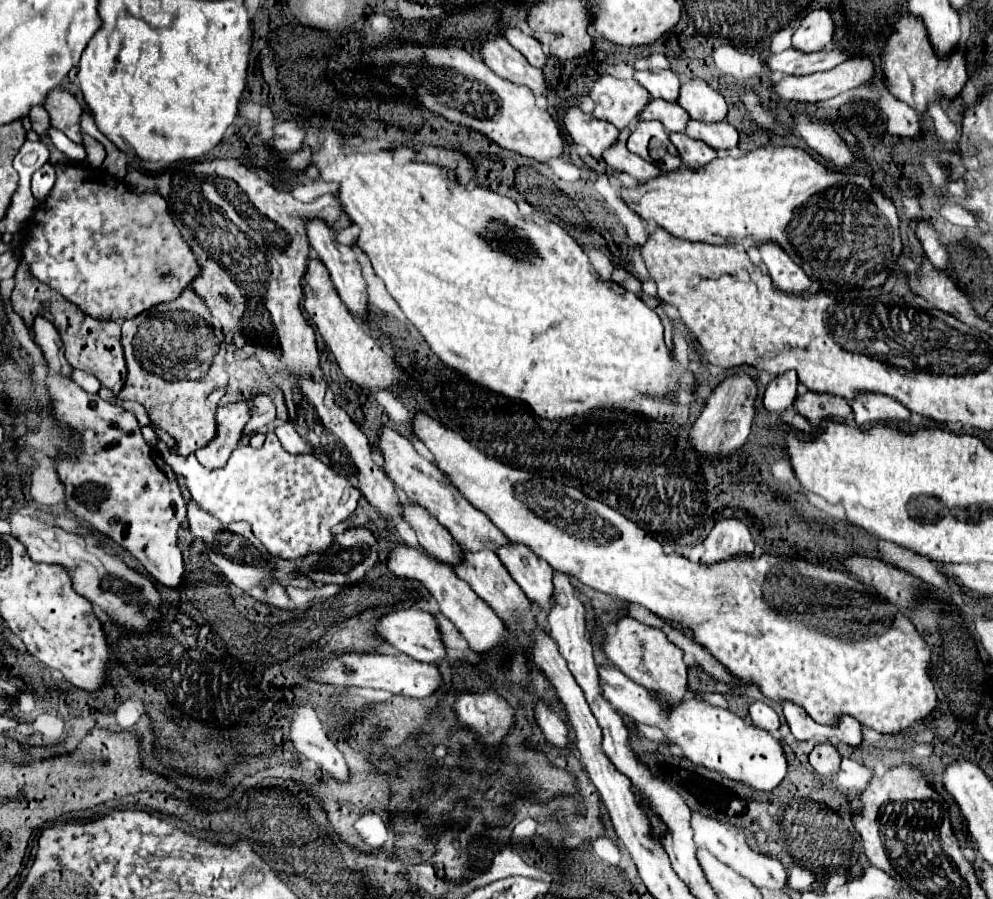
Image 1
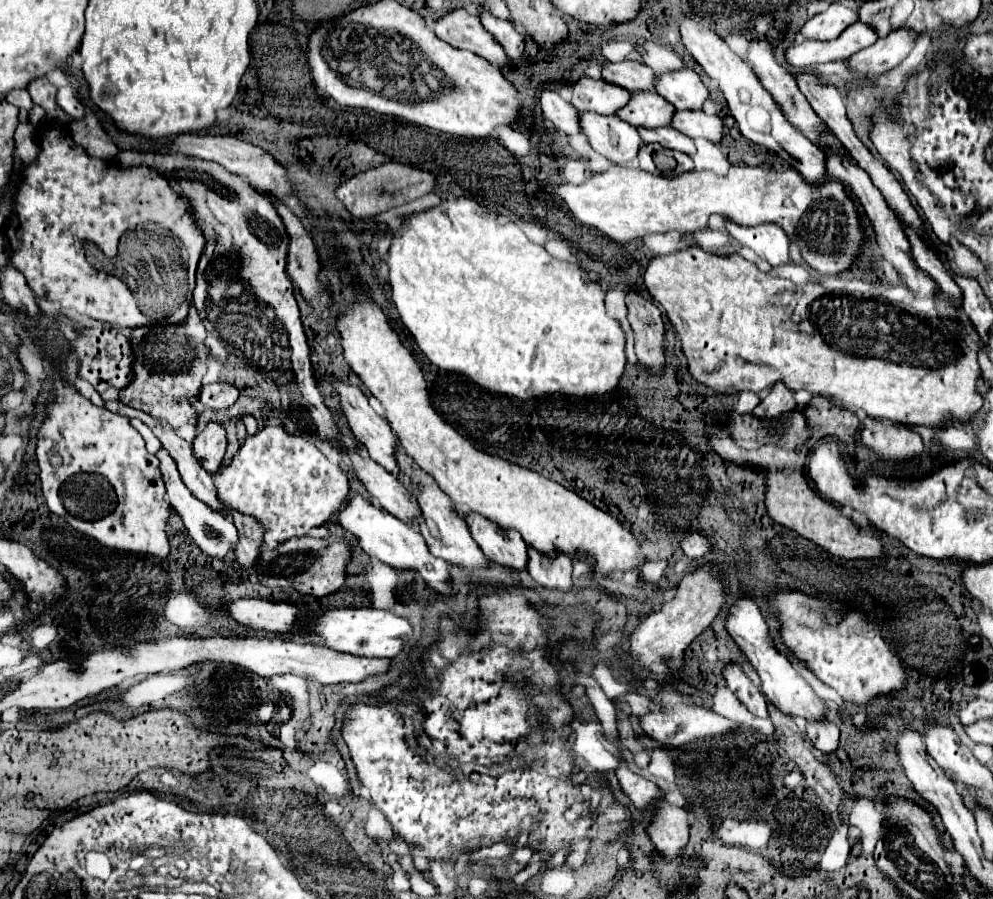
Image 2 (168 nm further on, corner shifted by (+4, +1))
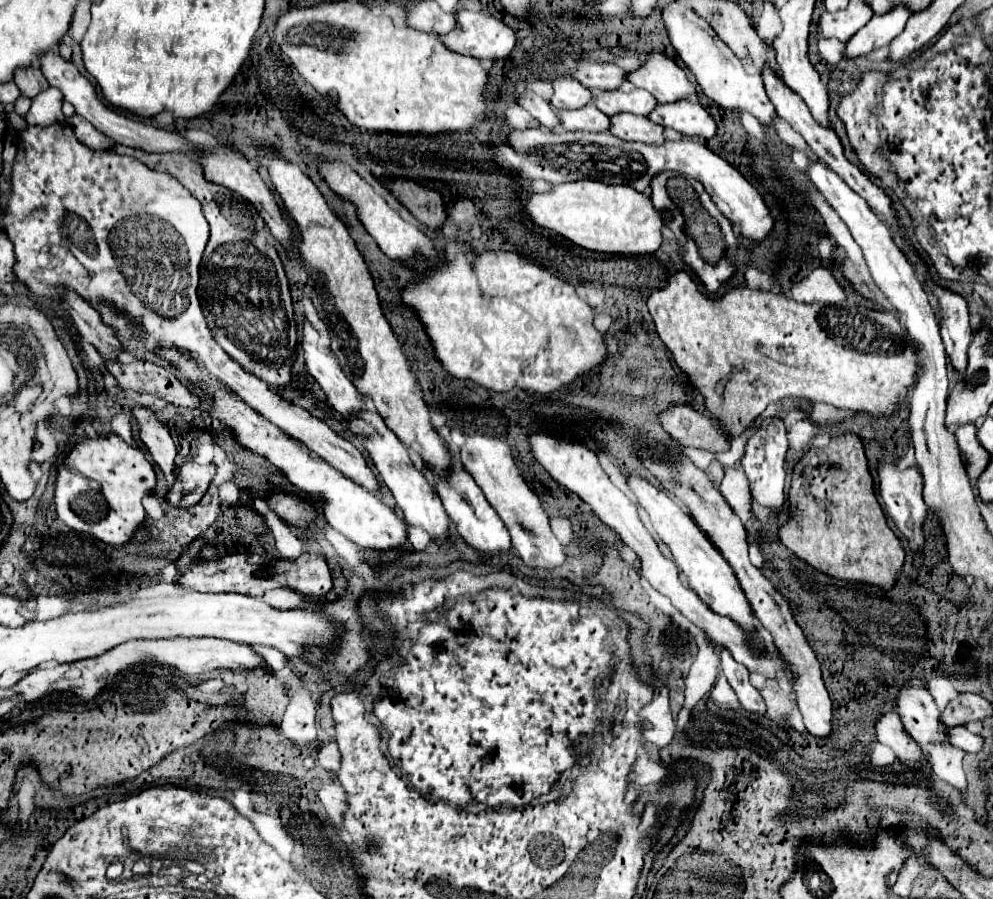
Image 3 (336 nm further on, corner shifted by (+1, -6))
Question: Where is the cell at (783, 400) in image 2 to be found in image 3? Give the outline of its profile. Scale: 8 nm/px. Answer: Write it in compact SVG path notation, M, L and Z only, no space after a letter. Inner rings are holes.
M765 417L759 429L749 437L745 447L745 457L741 459L741 467L745 469L749 479L751 495L763 509L769 509L771 513L781 511L781 505L785 501L785 491L783 491L785 453L787 453L787 431L783 421L779 417Z

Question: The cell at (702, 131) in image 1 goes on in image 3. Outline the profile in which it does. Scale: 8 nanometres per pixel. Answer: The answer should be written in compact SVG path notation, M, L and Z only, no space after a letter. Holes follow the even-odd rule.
M677 101L657 105L649 119L665 129L675 129L683 137L691 139L711 139L717 135L715 119L699 101Z

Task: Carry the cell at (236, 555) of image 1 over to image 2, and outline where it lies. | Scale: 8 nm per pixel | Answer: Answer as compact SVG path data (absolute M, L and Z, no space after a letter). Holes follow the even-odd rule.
M162 448L158 450L158 460L160 460L160 472L162 472L162 480L164 480L164 486L166 486L166 494L168 494L168 502L172 504L172 508L178 510L178 514L182 516L184 520L184 526L190 534L190 538L212 558L226 558L226 556L232 556L232 546L238 542L238 532L236 532L236 526L216 514L212 508L208 508L204 502L200 502L196 496L192 496L192 492L184 486L178 470L176 470L176 462L170 458L170 454Z

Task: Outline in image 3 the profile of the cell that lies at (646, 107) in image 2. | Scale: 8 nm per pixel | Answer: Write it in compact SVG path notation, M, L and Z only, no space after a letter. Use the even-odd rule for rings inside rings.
M623 89L597 91L593 103L607 117L613 117L617 113L633 113L633 115L649 117L649 113L657 107L657 99L649 93L645 93L645 89L633 89L629 93L625 93Z

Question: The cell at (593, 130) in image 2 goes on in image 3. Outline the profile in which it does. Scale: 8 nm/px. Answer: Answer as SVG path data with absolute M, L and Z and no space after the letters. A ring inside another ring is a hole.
M587 105L575 111L561 111L559 119L565 131L585 131L585 133L609 131L609 117L605 117L605 113L601 113L595 105Z

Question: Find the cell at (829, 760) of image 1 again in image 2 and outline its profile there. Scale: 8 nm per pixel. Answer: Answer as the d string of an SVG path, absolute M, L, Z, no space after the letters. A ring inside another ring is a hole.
M828 718L822 722L808 722L806 736L818 750L822 750L826 754L834 752L838 748L838 726Z

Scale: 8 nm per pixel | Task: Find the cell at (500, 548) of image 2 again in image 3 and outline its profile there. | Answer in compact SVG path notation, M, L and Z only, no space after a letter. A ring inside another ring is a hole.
M437 427L439 435L443 437L443 441L449 445L451 453L453 453L453 463L451 463L451 475L447 481L439 481L437 483L437 493L443 501L445 511L449 513L457 533L465 539L465 543L473 545L473 549L481 551L481 553L499 553L499 551L511 551L511 537L509 537L509 529L505 529L505 523L501 521L501 517L497 517L497 513L493 513L493 507L489 505L489 501L485 501L485 495L481 493L479 485L473 481L473 477L465 471L465 467L459 461L459 449L451 443L449 439L449 427Z

